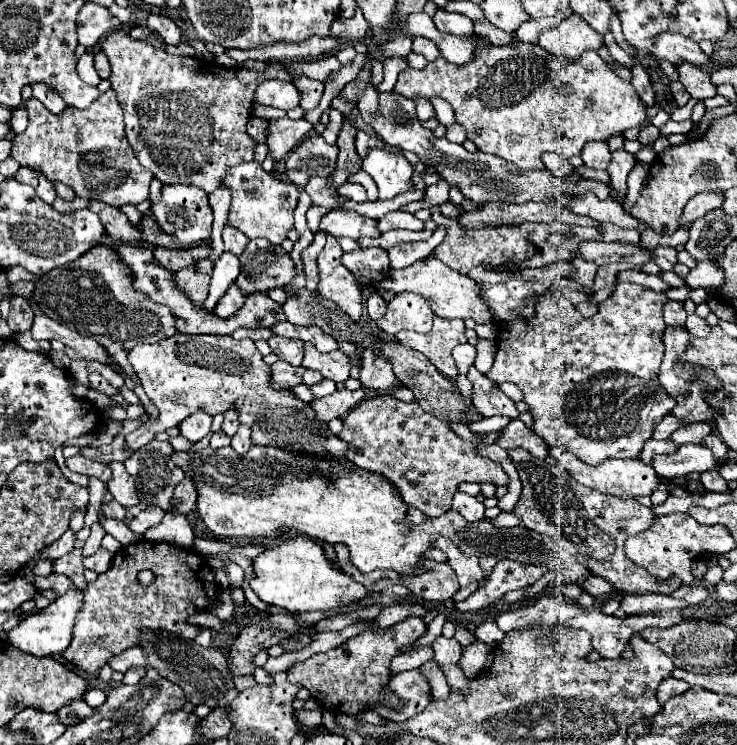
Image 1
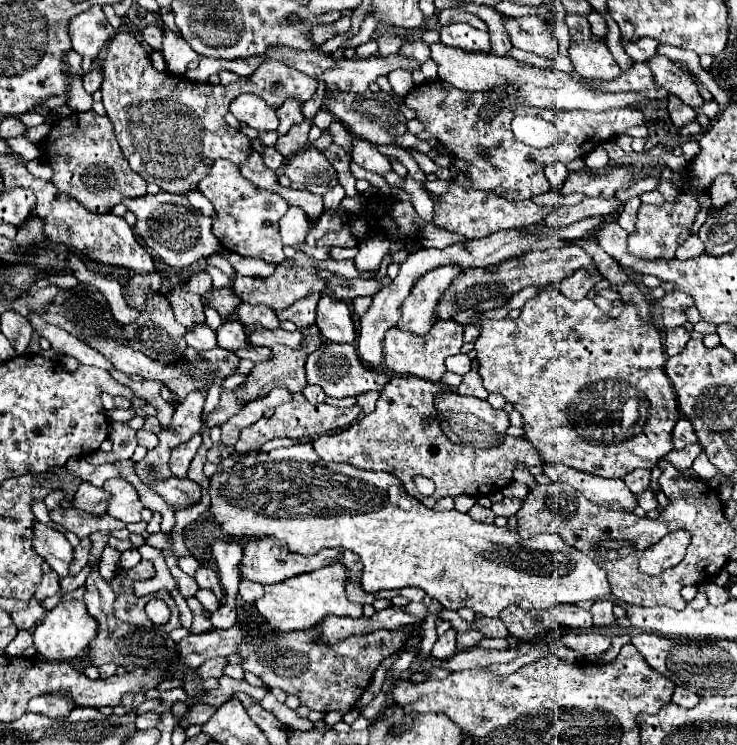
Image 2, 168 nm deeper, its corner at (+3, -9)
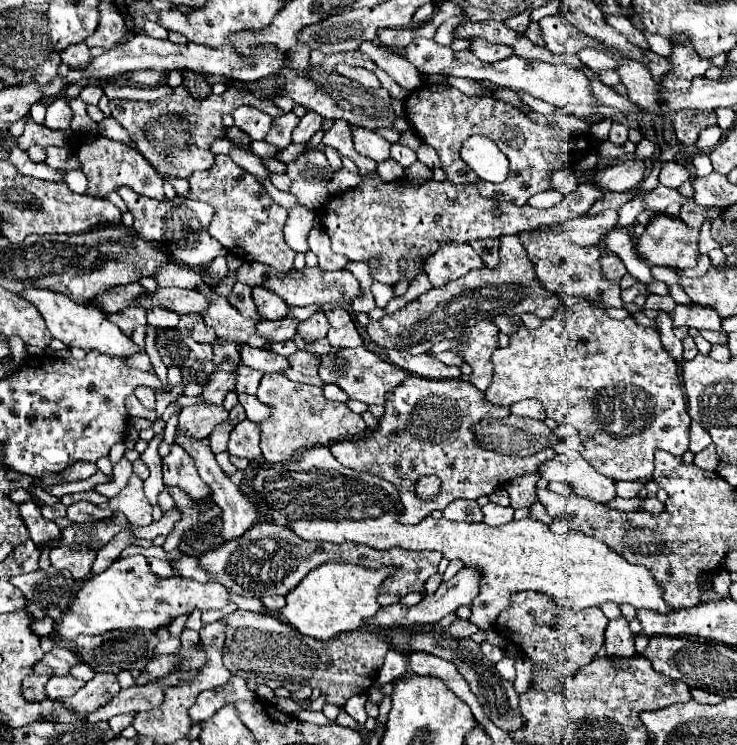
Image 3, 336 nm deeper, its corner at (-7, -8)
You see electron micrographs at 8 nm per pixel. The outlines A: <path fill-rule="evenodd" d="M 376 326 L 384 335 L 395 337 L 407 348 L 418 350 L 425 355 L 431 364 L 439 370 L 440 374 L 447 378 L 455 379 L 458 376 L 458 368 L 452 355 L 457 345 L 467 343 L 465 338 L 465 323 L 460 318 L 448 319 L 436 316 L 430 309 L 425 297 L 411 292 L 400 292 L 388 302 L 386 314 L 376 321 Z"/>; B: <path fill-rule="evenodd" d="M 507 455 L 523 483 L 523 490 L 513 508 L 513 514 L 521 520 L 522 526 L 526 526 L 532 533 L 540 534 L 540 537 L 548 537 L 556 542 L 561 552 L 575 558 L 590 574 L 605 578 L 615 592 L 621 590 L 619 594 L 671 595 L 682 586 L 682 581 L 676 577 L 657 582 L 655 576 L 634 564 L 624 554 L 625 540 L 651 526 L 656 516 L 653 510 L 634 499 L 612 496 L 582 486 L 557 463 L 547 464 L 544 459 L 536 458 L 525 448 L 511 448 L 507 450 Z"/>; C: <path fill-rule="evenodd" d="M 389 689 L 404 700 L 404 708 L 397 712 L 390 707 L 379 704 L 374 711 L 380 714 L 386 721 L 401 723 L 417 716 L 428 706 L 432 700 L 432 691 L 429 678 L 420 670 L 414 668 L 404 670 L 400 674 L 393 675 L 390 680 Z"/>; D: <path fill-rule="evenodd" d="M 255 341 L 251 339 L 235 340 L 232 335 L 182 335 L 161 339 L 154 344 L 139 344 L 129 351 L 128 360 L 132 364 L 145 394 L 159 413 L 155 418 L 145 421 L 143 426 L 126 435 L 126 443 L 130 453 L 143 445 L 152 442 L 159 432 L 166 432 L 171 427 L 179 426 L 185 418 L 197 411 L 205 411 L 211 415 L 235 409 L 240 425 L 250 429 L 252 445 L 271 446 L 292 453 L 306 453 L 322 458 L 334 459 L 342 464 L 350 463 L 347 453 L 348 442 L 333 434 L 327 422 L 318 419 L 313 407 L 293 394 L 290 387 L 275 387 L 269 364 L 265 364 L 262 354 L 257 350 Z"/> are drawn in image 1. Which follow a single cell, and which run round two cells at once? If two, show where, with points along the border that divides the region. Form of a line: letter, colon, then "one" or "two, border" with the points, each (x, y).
A: two, border (434, 315), (431, 329), (428, 333), (403, 329), (393, 336)
B: one
C: one
D: one

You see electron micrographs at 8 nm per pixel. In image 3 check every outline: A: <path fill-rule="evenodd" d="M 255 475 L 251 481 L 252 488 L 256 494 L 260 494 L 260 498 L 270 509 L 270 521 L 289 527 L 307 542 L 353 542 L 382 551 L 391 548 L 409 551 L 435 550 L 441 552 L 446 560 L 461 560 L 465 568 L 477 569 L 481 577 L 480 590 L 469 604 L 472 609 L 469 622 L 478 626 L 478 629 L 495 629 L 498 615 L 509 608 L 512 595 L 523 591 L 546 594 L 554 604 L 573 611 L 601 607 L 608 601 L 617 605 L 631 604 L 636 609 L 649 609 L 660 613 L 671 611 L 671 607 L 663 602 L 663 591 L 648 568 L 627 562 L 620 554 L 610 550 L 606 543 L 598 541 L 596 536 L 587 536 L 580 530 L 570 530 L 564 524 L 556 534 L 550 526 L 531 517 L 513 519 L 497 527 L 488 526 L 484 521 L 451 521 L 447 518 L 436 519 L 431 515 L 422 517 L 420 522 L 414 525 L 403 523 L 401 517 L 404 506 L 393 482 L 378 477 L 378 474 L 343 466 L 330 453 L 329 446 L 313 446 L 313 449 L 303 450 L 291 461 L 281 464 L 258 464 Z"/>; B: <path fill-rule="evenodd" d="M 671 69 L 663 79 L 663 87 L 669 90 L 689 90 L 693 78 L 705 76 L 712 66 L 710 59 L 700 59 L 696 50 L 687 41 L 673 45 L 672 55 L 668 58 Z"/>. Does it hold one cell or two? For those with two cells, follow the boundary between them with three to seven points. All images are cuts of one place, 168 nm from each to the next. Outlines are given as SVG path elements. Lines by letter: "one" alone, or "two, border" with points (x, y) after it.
A: one
B: one

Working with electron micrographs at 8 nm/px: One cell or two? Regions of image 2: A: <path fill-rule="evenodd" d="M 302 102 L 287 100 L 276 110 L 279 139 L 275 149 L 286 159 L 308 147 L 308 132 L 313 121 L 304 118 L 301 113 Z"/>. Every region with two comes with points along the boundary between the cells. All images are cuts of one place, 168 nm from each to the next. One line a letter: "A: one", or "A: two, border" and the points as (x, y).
A: two, border (304, 118), (291, 127), (279, 137)

